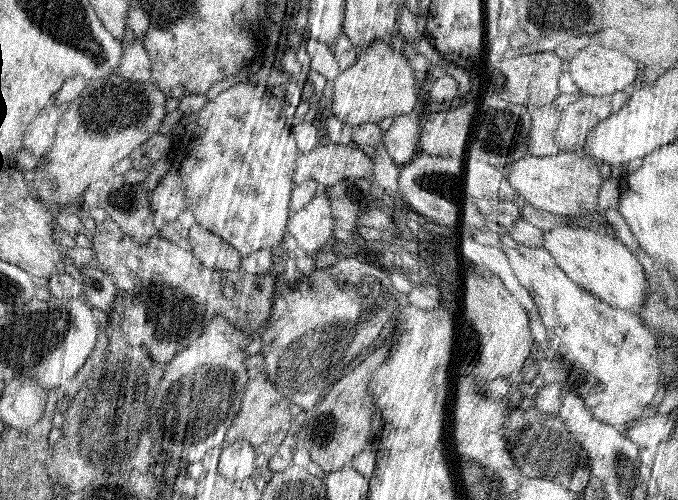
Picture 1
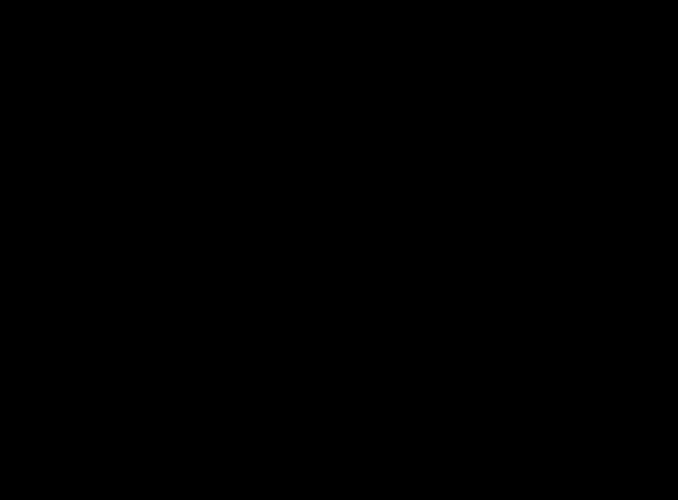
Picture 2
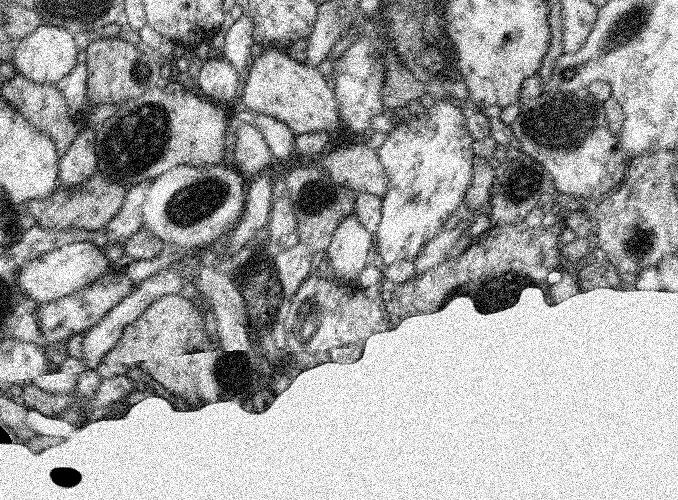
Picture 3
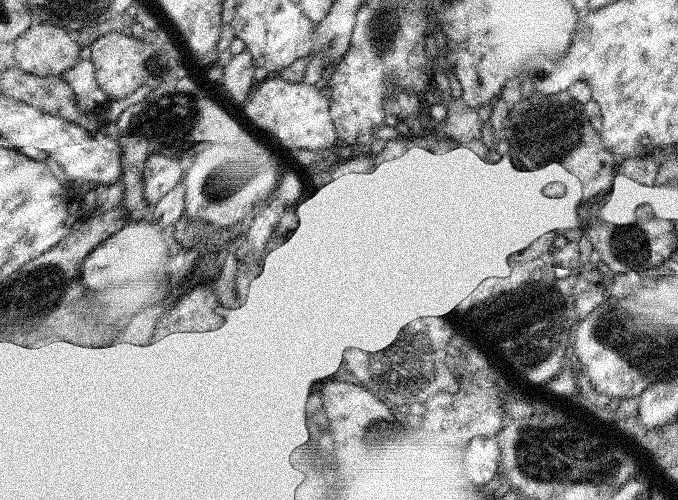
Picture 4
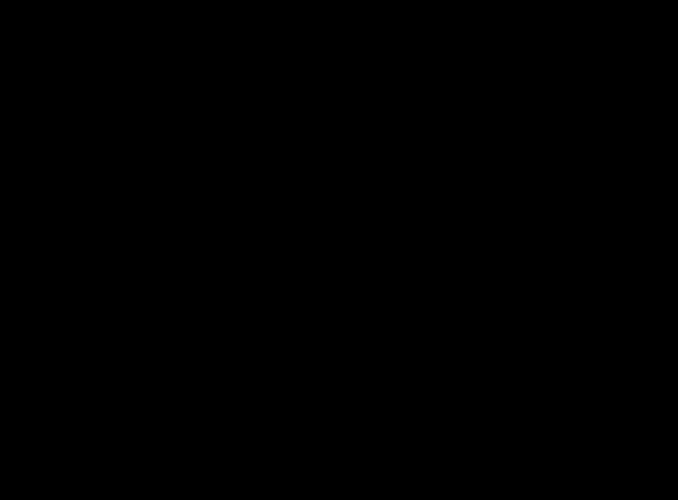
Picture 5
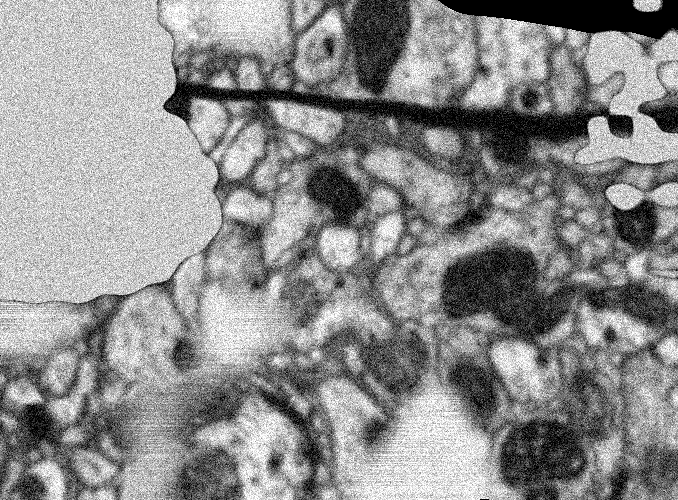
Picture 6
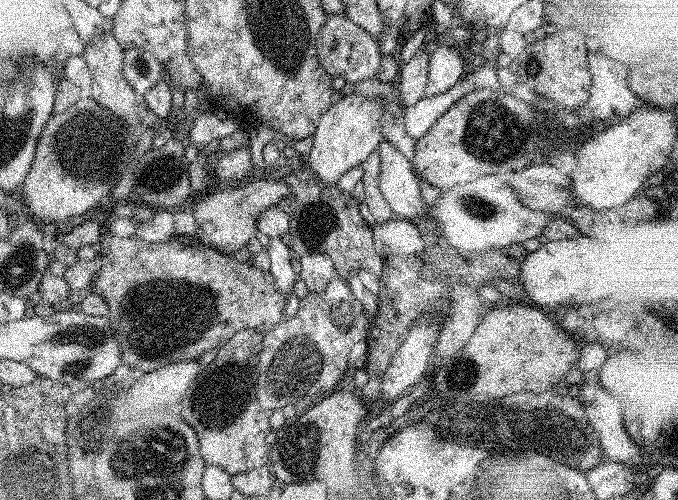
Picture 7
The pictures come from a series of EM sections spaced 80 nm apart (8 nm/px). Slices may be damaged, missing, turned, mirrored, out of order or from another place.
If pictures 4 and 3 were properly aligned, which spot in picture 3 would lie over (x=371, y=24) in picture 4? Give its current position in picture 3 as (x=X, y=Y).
(x=372, y=23)

